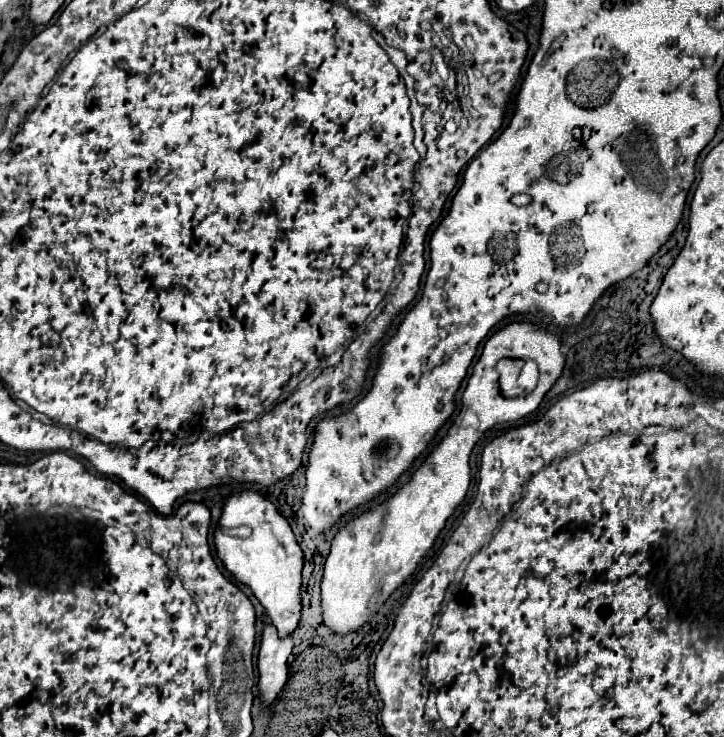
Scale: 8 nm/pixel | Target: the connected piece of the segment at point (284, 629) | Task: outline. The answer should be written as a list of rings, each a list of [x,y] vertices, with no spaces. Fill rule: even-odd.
[[[236,488],[226,496],[222,506],[222,516],[214,530],[216,554],[224,562],[226,570],[242,584],[250,586],[254,596],[264,606],[272,624],[278,628],[280,636],[292,634],[300,620],[300,572],[302,572],[302,550],[290,530],[290,524],[276,510],[276,506],[252,488]],[[238,526],[252,528],[248,538],[232,536],[230,530]]]

